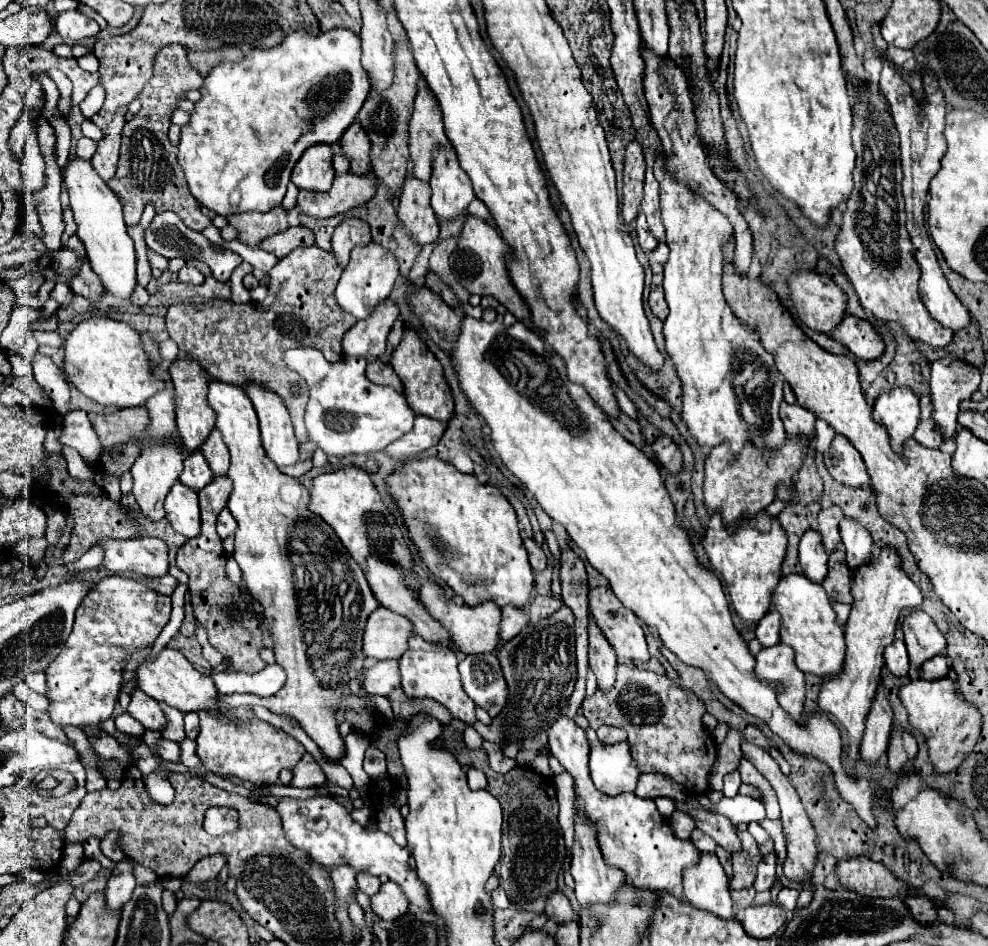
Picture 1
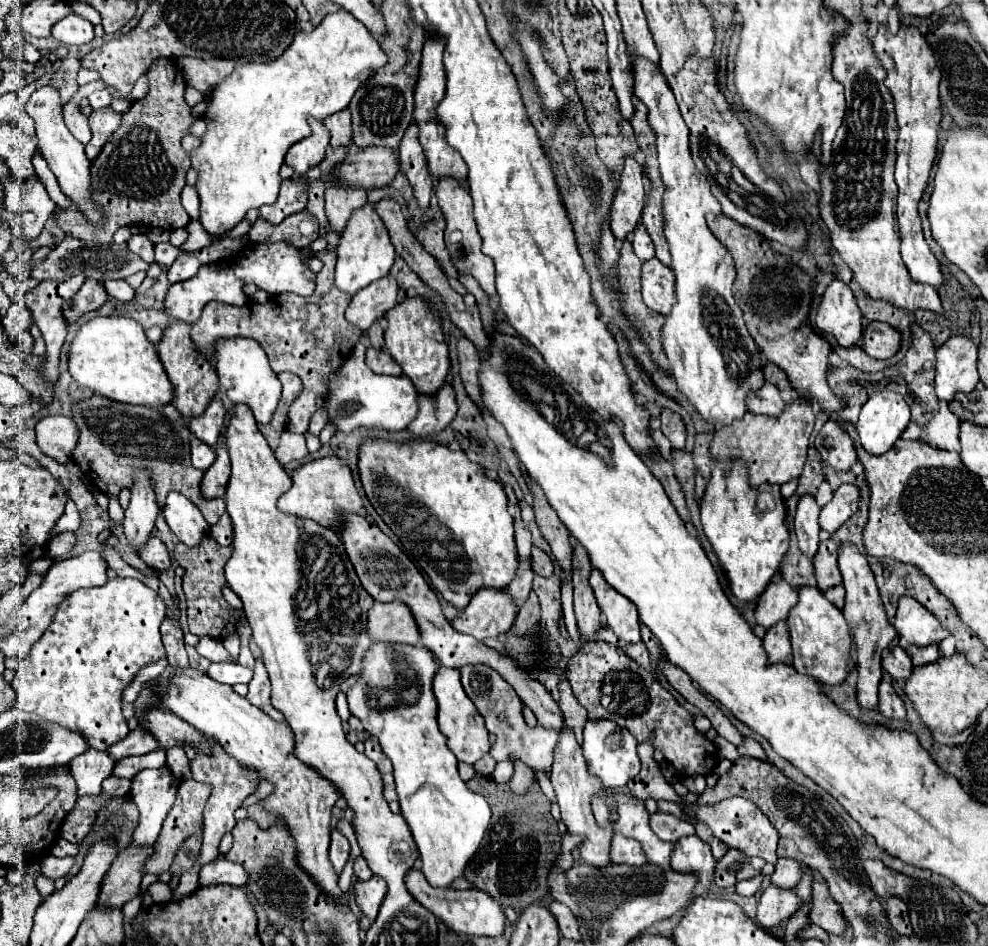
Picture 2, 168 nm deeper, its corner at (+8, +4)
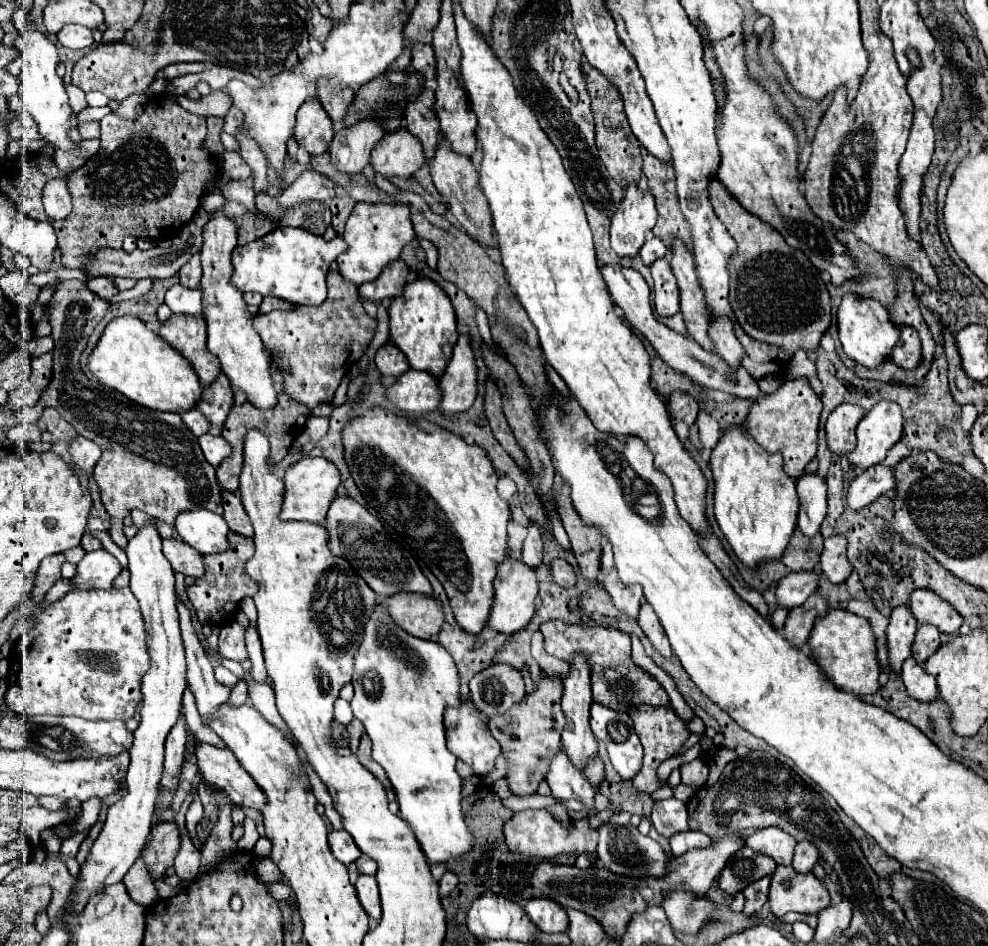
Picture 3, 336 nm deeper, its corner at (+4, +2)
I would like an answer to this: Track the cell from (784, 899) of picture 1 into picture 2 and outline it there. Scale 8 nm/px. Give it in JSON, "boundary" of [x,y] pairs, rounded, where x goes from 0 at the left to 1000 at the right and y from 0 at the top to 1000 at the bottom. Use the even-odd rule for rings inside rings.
{"boundary":[[[788,907],[786,913],[784,913],[784,922],[780,924],[780,932],[786,939],[801,941],[807,930],[809,930],[809,918],[807,918],[807,913],[801,907]]]}

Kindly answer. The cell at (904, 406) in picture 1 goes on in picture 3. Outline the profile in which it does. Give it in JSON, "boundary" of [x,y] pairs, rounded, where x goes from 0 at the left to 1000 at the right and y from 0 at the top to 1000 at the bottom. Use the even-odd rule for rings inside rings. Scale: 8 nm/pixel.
{"boundary":[[[894,423],[867,450],[867,474],[855,484],[861,493],[873,497],[896,486],[900,474],[910,467],[914,459],[914,440],[912,431],[906,425]]]}

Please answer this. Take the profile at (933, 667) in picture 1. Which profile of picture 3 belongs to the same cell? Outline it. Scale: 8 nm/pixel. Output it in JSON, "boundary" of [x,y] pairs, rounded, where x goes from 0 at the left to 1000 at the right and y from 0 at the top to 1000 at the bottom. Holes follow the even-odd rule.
{"boundary":[[[930,660],[928,670],[926,670],[926,679],[924,679],[924,696],[934,702],[952,681],[950,677],[950,666],[940,662],[940,660]]]}

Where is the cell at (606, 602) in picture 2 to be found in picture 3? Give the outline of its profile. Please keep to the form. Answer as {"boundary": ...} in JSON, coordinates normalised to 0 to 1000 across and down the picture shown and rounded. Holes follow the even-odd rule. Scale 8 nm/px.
{"boundary":[[[614,571],[610,573],[608,586],[608,615],[612,624],[618,628],[622,641],[637,653],[645,653],[651,634],[651,624],[649,619],[631,619],[631,615],[624,611],[624,600],[620,598],[620,584]]]}

